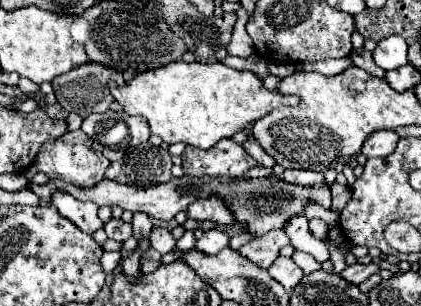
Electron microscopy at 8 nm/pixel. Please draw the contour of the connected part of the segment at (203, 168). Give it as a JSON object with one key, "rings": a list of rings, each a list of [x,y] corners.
{"rings":[[[231,138],[219,140],[213,148],[201,150],[195,146],[187,146],[185,152],[181,154],[183,160],[183,172],[189,176],[243,176],[249,168],[257,166],[257,162],[245,152],[245,148]]]}

